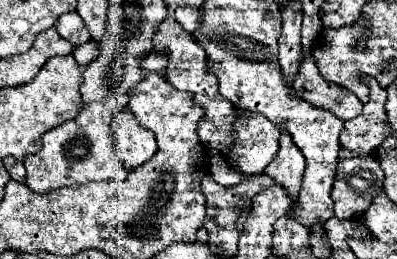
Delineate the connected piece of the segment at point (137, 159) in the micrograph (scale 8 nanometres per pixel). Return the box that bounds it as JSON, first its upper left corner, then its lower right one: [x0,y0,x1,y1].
[112,108,158,168]

